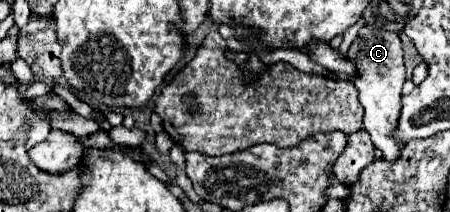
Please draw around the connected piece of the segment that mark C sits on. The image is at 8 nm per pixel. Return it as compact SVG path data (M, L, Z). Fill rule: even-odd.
M363 26L353 40L347 58L359 68L359 80L353 80L359 90L359 104L365 110L363 126L369 132L375 148L381 152L385 160L397 160L403 146L395 144L391 134L397 128L399 112L401 112L401 88L405 82L405 66L403 66L403 44L397 32L387 32L381 28Z

